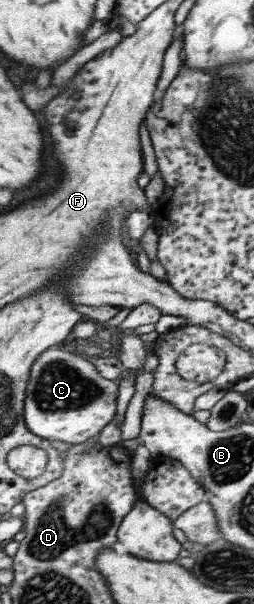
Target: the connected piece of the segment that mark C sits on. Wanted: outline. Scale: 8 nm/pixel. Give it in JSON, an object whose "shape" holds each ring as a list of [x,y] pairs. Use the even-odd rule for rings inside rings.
{"shape":[[[57,345],[44,351],[44,354],[40,355],[39,360],[31,367],[31,379],[25,400],[25,420],[28,429],[42,438],[75,445],[97,437],[116,418],[116,404],[118,404],[118,383],[100,376],[94,363],[88,362],[82,354],[78,356],[78,354],[66,352]]]}

